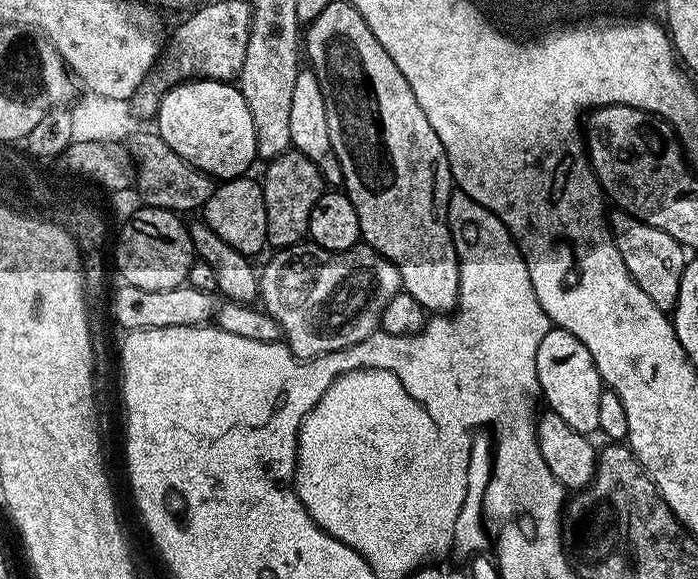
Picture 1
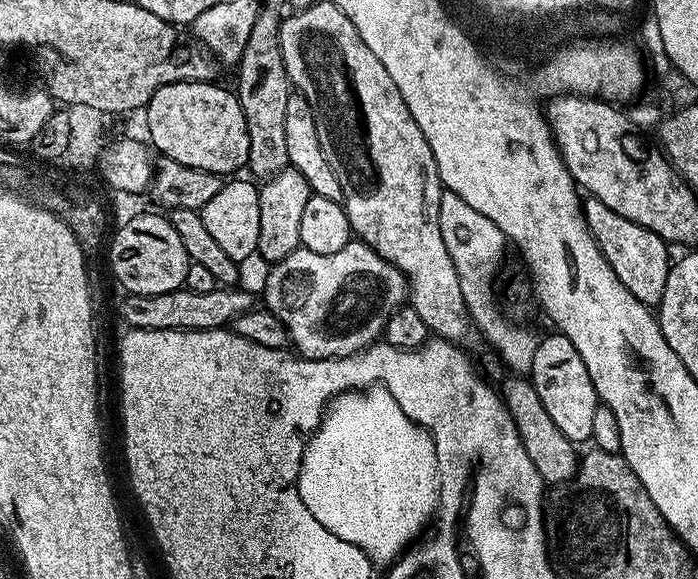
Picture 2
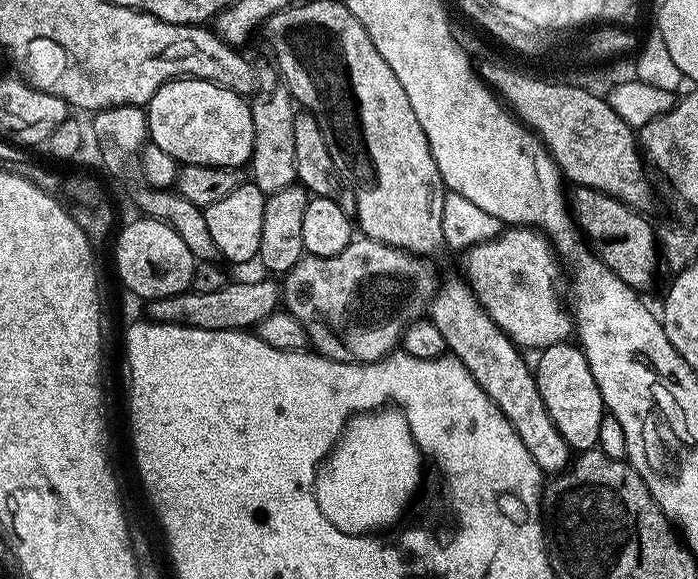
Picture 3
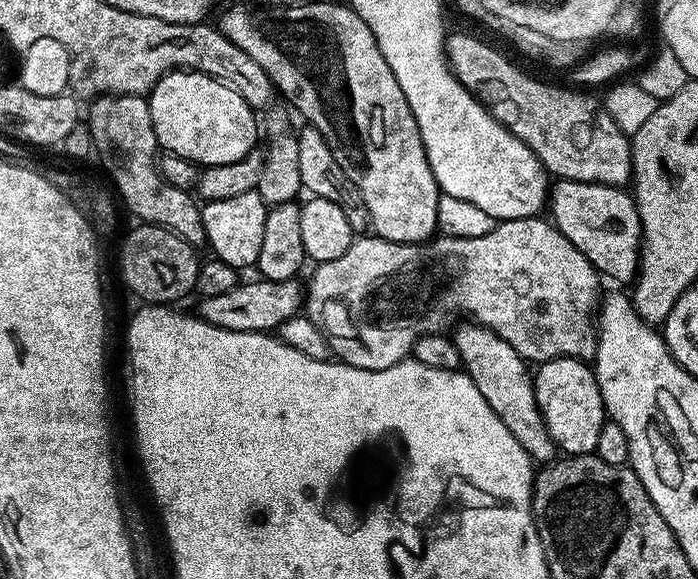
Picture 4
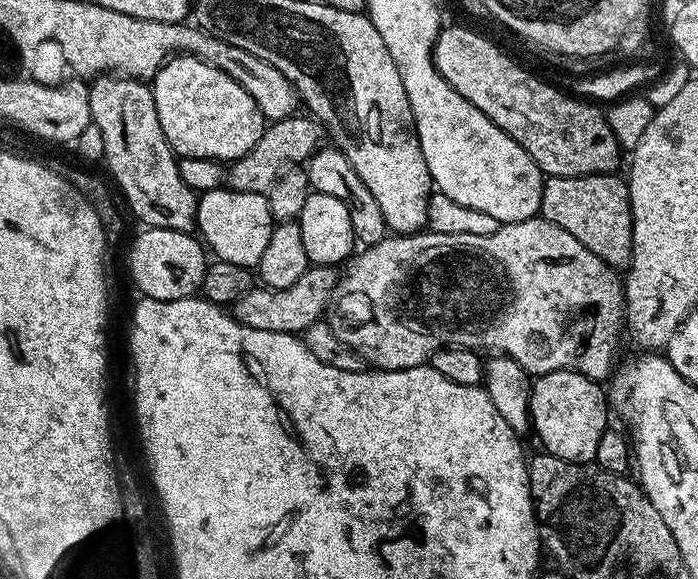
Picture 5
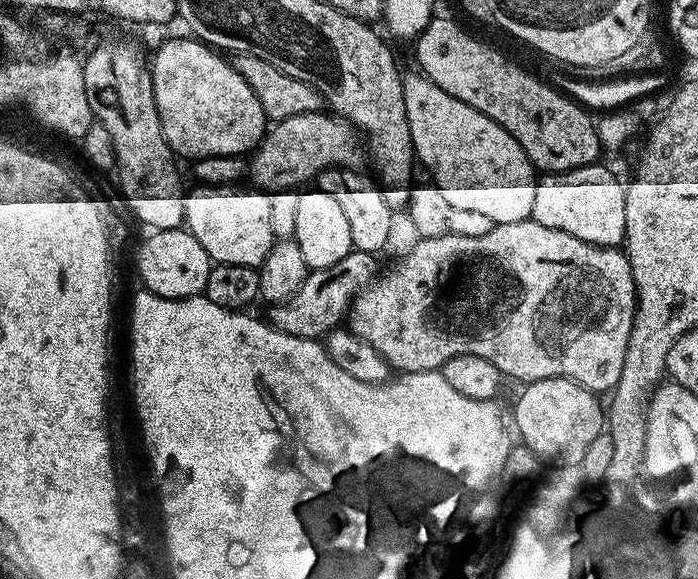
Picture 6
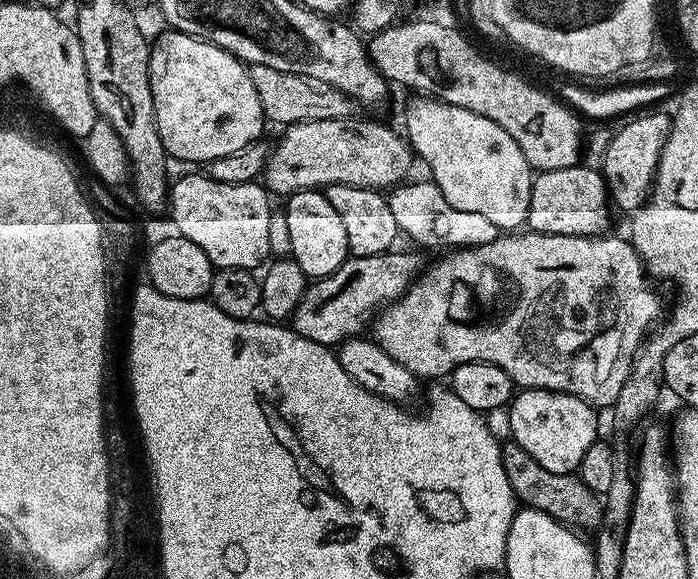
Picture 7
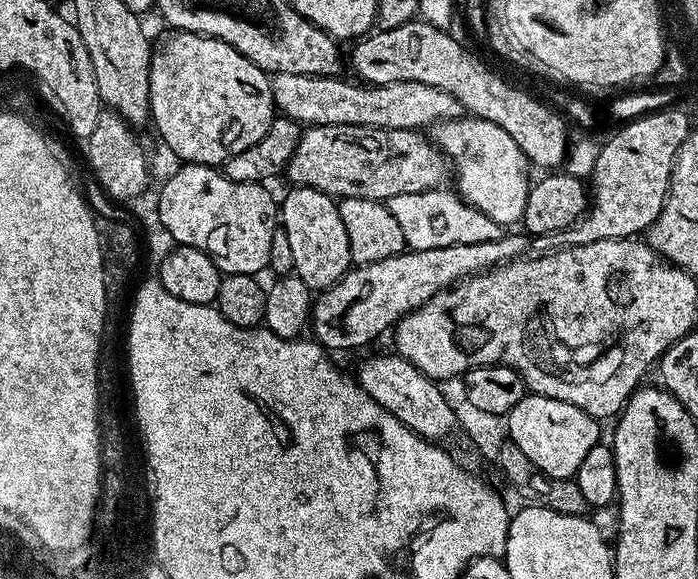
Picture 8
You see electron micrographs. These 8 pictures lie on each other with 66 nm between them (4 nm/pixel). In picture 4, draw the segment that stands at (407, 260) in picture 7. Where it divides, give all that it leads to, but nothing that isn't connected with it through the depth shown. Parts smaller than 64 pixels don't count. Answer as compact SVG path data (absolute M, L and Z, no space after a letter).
M255 278L249 284L237 282L226 294L205 296L199 302L200 319L218 326L222 330L235 332L267 332L279 329L280 324L301 311L306 295L299 279L265 280Z

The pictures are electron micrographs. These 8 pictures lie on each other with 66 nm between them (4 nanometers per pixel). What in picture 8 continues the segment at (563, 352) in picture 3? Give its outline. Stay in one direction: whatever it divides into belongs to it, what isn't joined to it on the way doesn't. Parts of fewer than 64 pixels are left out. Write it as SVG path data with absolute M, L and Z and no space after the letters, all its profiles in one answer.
M525 394L506 415L509 420L508 440L516 444L518 450L522 450L522 454L526 454L526 458L530 458L538 470L542 470L542 474L550 478L573 479L586 454L590 454L595 444L602 440L601 425L596 417L558 398Z

